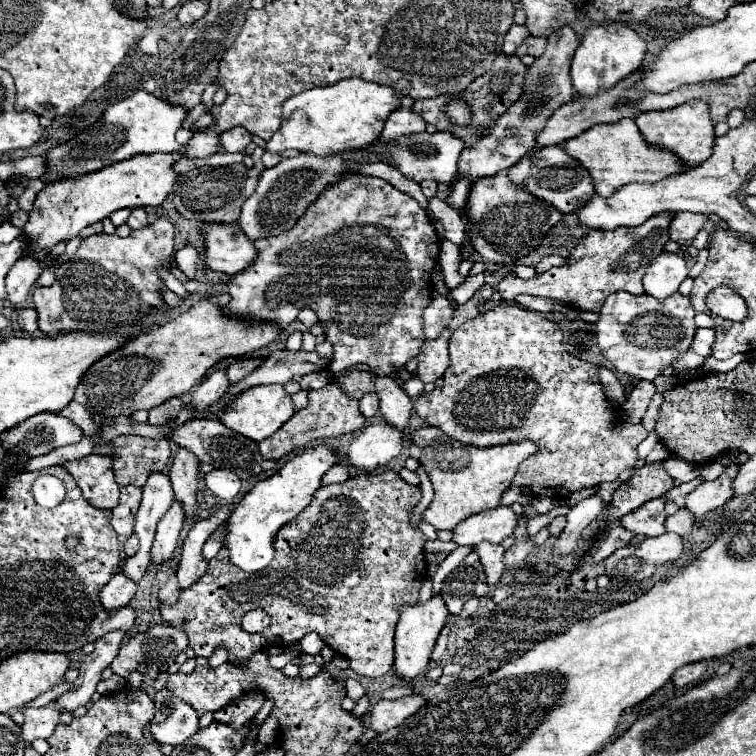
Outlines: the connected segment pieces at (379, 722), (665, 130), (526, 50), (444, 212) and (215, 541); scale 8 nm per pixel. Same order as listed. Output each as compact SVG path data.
M409 695L395 701L381 699L371 707L371 713L369 713L371 729L375 733L383 733L391 727L397 727L401 725L401 721L405 721L409 715L419 711L423 705L425 705L425 699L421 695Z
M695 99L695 101L687 101L687 103L683 103L679 107L673 107L673 109L639 113L635 117L635 123L637 123L643 137L649 143L673 151L689 167L701 165L713 153L713 137L715 137L715 133L713 133L713 123L709 119L709 105L705 101Z
M529 37L527 43L523 43L515 55L523 57L523 55L533 55L533 57L539 57L547 47L547 39L541 39L541 37Z
M437 197L429 199L429 209L433 211L435 219L439 219L443 223L445 238L449 239L451 243L455 243L455 245L461 245L466 237L466 223L463 217L459 215L459 211L451 209L449 205L445 205L445 201L441 201Z
M217 529L217 533L215 535L211 535L207 541L205 541L205 545L203 545L203 551L201 551L201 555L203 555L203 559L205 561L211 561L217 553L219 553L219 549L221 549L221 541L223 541L223 537L227 535L227 531L221 531L221 529Z

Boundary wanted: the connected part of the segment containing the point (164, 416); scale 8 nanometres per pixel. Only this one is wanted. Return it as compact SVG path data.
M179 397L171 399L171 401L165 401L163 405L149 411L149 423L151 425L165 425L165 423L177 419L181 409L183 409L183 401Z

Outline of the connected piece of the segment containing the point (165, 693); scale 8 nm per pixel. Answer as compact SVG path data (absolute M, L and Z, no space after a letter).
M169 689L157 691L155 719L151 723L151 735L157 743L179 745L187 741L197 729L197 713L191 705L187 705Z

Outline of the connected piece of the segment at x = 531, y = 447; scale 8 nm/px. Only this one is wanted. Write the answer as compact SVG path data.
M431 427L413 431L413 443L423 453L423 467L435 489L435 499L423 513L423 521L431 523L435 529L455 529L469 515L499 507L501 495L511 487L519 463L539 453L539 445L533 441L515 441L493 447L473 447L447 437L439 429L437 433L431 433Z

